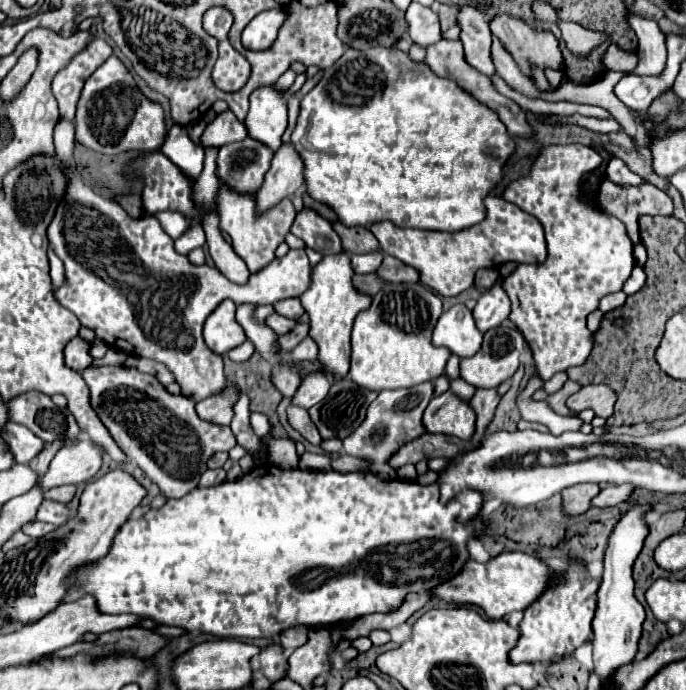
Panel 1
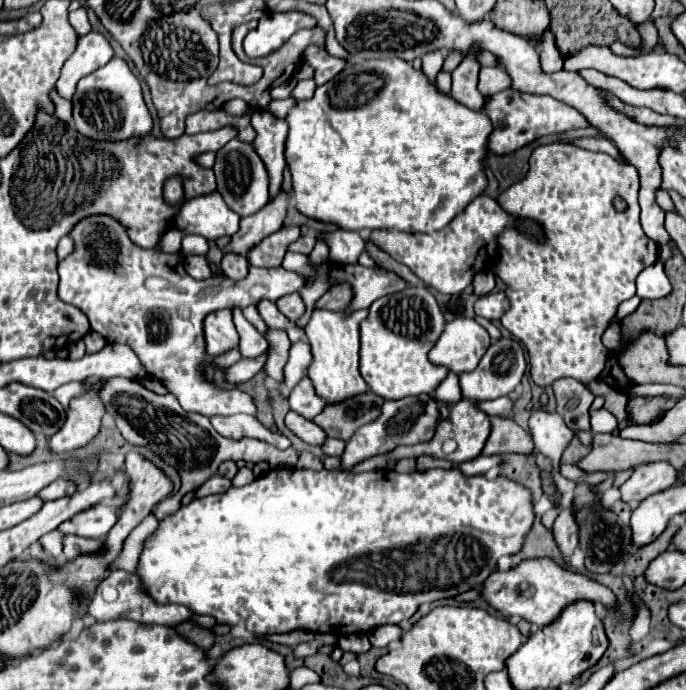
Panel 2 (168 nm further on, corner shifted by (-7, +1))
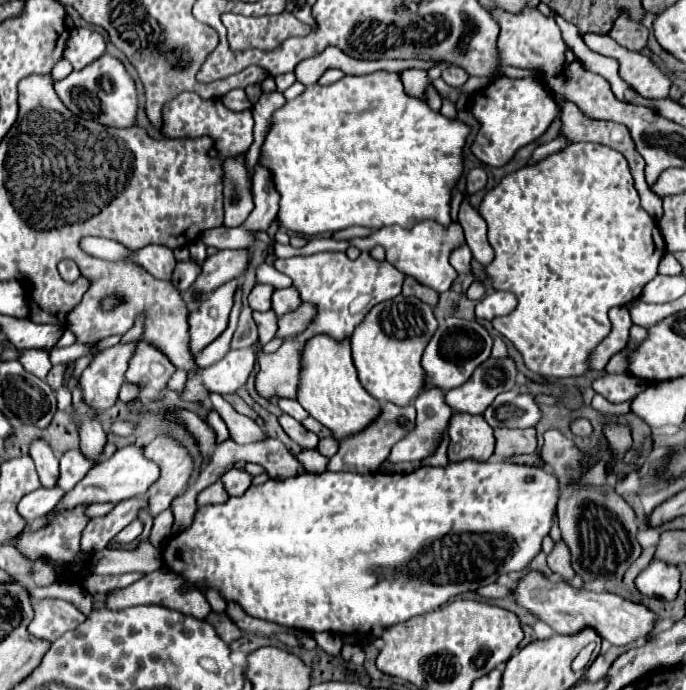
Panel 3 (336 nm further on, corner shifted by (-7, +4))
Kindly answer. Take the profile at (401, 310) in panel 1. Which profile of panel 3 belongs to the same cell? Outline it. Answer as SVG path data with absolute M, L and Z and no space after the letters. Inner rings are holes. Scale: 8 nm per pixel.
M400 294L396 298L376 304L364 316L364 322L360 322L360 326L356 326L356 330L352 334L352 360L358 370L358 378L360 378L362 386L380 402L394 402L398 406L412 404L418 398L418 394L424 392L424 382L422 382L424 374L422 374L420 360L422 360L424 346L432 338L436 328L438 328L438 322L434 318L432 308L426 302L420 302L412 296Z

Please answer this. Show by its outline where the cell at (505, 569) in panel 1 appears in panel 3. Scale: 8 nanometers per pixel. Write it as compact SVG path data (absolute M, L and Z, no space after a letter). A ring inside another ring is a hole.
M534 570L518 580L518 584L512 592L512 598L516 604L526 608L530 614L534 614L538 620L546 622L556 634L576 634L578 630L590 626L602 638L606 638L610 644L616 644L616 646L630 644L630 642L638 640L640 636L648 638L654 630L654 620L656 620L656 616L642 604L634 604L634 602L630 602L618 594L610 594L610 592L598 594L594 590L574 588L564 580L552 582L538 570Z

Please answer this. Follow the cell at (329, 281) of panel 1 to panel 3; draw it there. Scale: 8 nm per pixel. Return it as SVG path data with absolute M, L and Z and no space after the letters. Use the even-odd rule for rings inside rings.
M316 334L302 350L302 370L298 386L298 402L310 412L312 418L328 426L336 438L350 436L366 428L376 414L380 414L380 402L376 402L364 386L360 386L356 366L352 362L350 338L344 342L332 340L332 336Z

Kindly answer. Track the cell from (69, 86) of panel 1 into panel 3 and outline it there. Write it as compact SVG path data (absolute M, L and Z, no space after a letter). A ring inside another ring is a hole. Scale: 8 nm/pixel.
M72 28L64 50L64 58L70 60L74 70L82 70L106 52L106 42L100 32L90 28Z

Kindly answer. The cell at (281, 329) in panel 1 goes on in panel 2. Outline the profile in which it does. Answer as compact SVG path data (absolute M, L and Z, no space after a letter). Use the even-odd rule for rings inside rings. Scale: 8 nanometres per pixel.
M262 299L262 301L256 305L256 309L258 309L260 317L264 319L264 323L266 323L268 327L286 329L286 325L290 323L290 321L278 311L278 307L276 307L272 301L268 301L268 299Z

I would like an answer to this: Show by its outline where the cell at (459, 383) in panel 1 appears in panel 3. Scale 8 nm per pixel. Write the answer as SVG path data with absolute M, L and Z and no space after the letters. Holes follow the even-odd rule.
M518 388L500 394L484 412L492 428L528 428L540 420L540 408L532 394L522 394Z

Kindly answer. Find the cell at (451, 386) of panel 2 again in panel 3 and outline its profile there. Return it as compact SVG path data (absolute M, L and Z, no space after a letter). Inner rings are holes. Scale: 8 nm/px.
M428 390L422 392L414 406L418 410L416 430L402 438L392 450L386 462L400 464L400 462L414 462L422 460L436 448L440 434L446 430L448 420L452 416L452 408L444 402L446 390Z

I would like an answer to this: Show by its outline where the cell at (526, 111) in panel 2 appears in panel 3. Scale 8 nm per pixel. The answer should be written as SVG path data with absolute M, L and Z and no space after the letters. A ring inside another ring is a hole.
M498 78L492 80L484 90L472 94L472 114L480 122L480 130L472 142L472 152L478 160L490 166L504 166L518 148L538 140L548 126L562 114L560 106L552 102L552 94L544 90L540 78Z

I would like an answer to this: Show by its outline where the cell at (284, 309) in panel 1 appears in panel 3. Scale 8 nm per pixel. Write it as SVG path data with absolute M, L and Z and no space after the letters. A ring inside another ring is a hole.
M294 286L276 290L276 292L272 294L272 310L274 310L278 316L296 310L300 304L302 304L302 300L300 300L300 294L298 294L298 290L296 290Z

